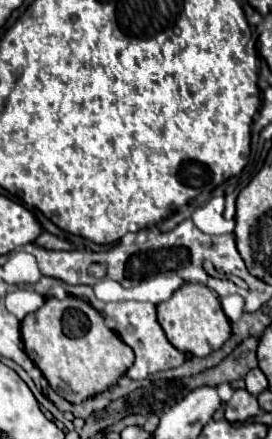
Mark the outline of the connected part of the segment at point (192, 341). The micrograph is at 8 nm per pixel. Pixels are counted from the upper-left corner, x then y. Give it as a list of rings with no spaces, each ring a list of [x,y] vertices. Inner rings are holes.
[[[185,283],[171,295],[171,299],[159,303],[157,321],[165,331],[167,341],[175,349],[183,353],[193,353],[197,357],[207,357],[209,353],[219,349],[231,335],[231,323],[221,311],[217,293],[213,293],[209,287],[201,283]]]

